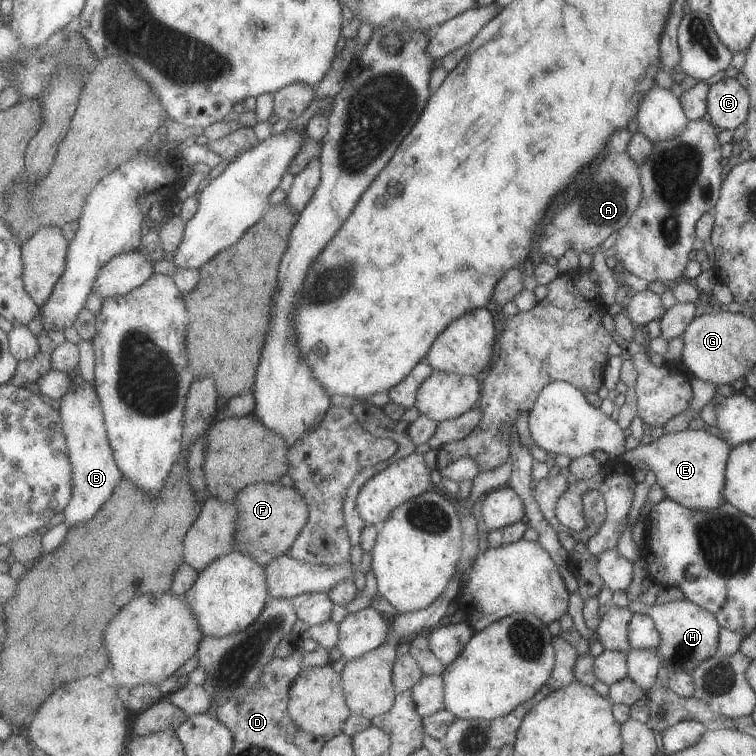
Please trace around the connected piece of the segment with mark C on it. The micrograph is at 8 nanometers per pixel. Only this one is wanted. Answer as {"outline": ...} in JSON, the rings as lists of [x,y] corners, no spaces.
{"outline":[[[725,77],[709,86],[707,119],[719,131],[735,130],[746,123],[750,108],[749,93],[738,79]]]}

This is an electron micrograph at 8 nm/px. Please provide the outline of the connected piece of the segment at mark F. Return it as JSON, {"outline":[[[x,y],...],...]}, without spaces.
{"outline":[[[252,483],[240,492],[235,502],[239,511],[237,549],[264,567],[292,551],[309,524],[311,509],[306,498],[295,488],[276,483]]]}

